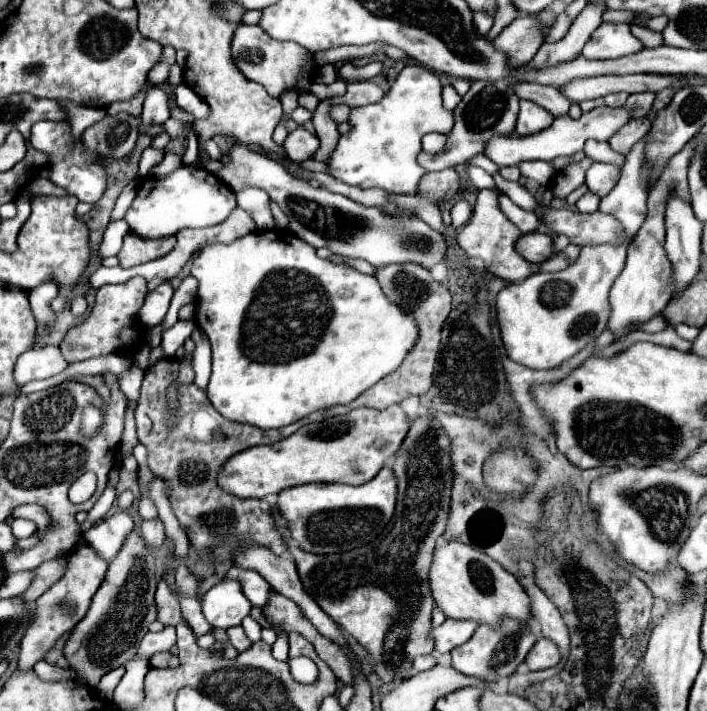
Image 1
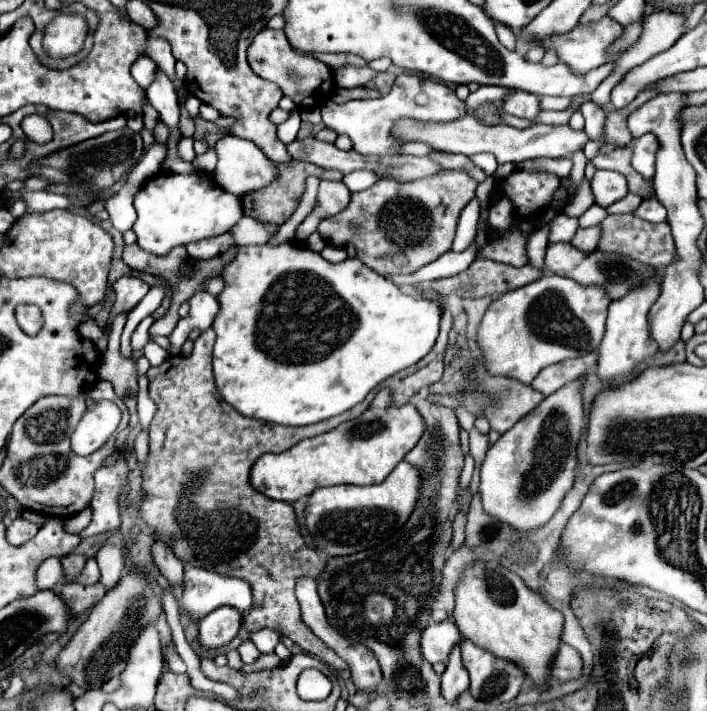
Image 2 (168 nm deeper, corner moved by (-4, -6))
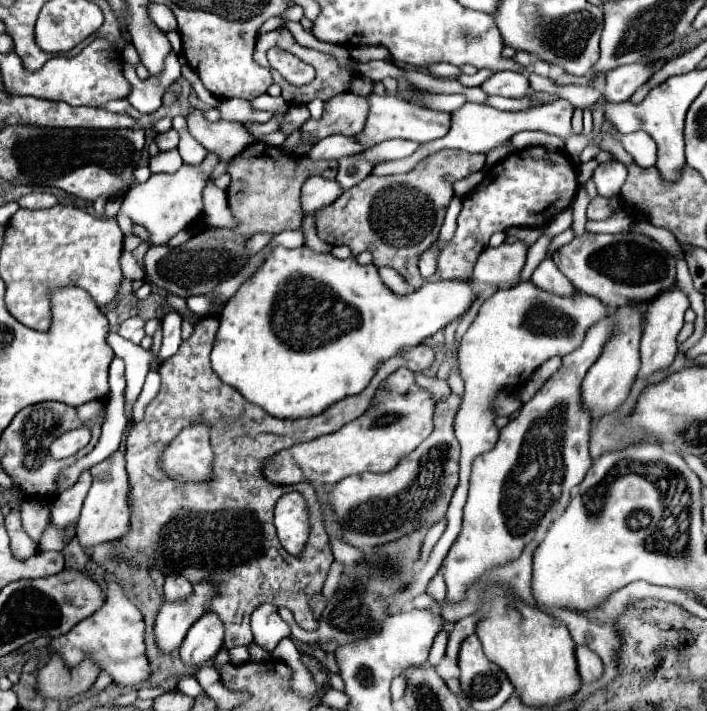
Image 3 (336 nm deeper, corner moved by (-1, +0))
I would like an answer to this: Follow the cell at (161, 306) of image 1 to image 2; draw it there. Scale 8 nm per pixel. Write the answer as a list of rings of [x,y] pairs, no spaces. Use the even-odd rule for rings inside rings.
[[[149,316],[149,318],[145,318],[145,320],[137,326],[137,330],[133,332],[131,344],[133,344],[133,350],[135,350],[135,352],[141,352],[141,350],[145,348],[145,344],[149,342],[149,328],[151,328],[153,322],[155,322],[155,320]]]

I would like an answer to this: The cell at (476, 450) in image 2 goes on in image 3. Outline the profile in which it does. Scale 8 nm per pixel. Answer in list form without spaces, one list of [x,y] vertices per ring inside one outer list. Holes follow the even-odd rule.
[[[518,282],[512,288],[500,288],[494,296],[490,296],[470,328],[466,330],[458,358],[460,358],[460,376],[464,380],[466,392],[462,396],[462,406],[456,414],[454,430],[456,438],[462,446],[462,458],[460,458],[460,484],[454,490],[450,508],[446,512],[448,526],[436,546],[430,552],[428,562],[420,572],[416,572],[414,580],[408,584],[408,588],[400,594],[396,594],[390,602],[390,612],[404,610],[418,594],[426,590],[426,584],[430,578],[440,570],[452,542],[458,536],[458,530],[462,526],[462,508],[468,496],[468,478],[472,472],[472,462],[476,456],[488,452],[494,448],[498,440],[498,428],[494,426],[494,414],[492,414],[492,400],[496,394],[506,386],[524,386],[532,372],[542,366],[552,356],[566,356],[582,346],[586,332],[590,326],[600,322],[608,314],[606,304],[602,304],[596,296],[588,296],[576,290],[572,296],[558,296],[554,292],[548,292],[544,288],[538,288],[534,282]]]

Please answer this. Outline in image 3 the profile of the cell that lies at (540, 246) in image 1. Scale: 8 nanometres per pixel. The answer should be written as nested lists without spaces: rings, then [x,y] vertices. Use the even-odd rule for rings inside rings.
[[[634,232],[576,236],[570,244],[558,248],[552,260],[576,290],[600,298],[610,308],[648,302],[676,280],[674,258],[652,238]]]

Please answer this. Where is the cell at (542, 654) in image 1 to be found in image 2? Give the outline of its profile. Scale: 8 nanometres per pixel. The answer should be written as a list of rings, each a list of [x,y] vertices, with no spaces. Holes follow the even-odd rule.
[[[561,644],[561,650],[557,652],[555,662],[553,662],[553,676],[561,682],[567,682],[567,680],[579,678],[581,674],[583,674],[581,654],[575,648]]]

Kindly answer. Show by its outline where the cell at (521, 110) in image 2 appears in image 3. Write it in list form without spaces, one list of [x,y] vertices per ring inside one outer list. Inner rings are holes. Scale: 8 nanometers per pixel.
[[[492,74],[482,86],[480,86],[488,96],[506,96],[506,98],[524,98],[530,92],[528,78],[524,74]]]

